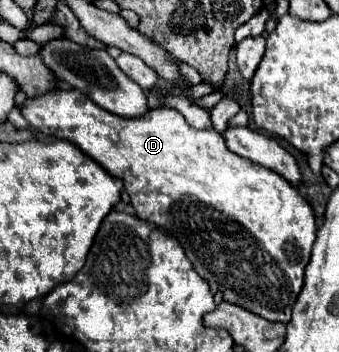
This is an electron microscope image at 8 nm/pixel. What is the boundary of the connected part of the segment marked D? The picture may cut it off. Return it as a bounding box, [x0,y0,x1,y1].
[17,89,315,323]

